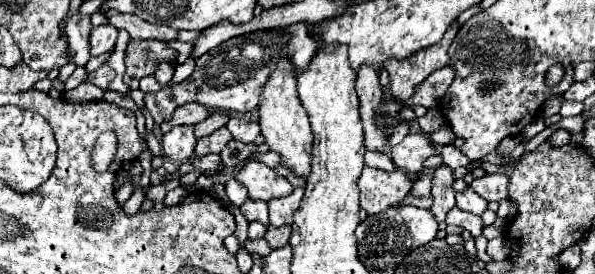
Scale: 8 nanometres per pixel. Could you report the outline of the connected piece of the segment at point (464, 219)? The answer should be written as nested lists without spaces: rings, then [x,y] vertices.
[[[457,206],[447,212],[447,220],[445,222],[453,224],[453,226],[459,226],[463,230],[469,230],[475,238],[481,236],[481,230],[483,230],[483,222],[481,222],[479,216],[471,214],[471,212],[465,212],[465,210],[459,210]]]

